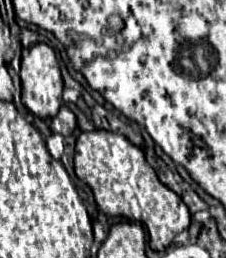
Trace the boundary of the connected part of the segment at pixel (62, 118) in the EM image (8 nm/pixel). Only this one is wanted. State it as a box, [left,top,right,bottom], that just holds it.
[50,105,76,137]

